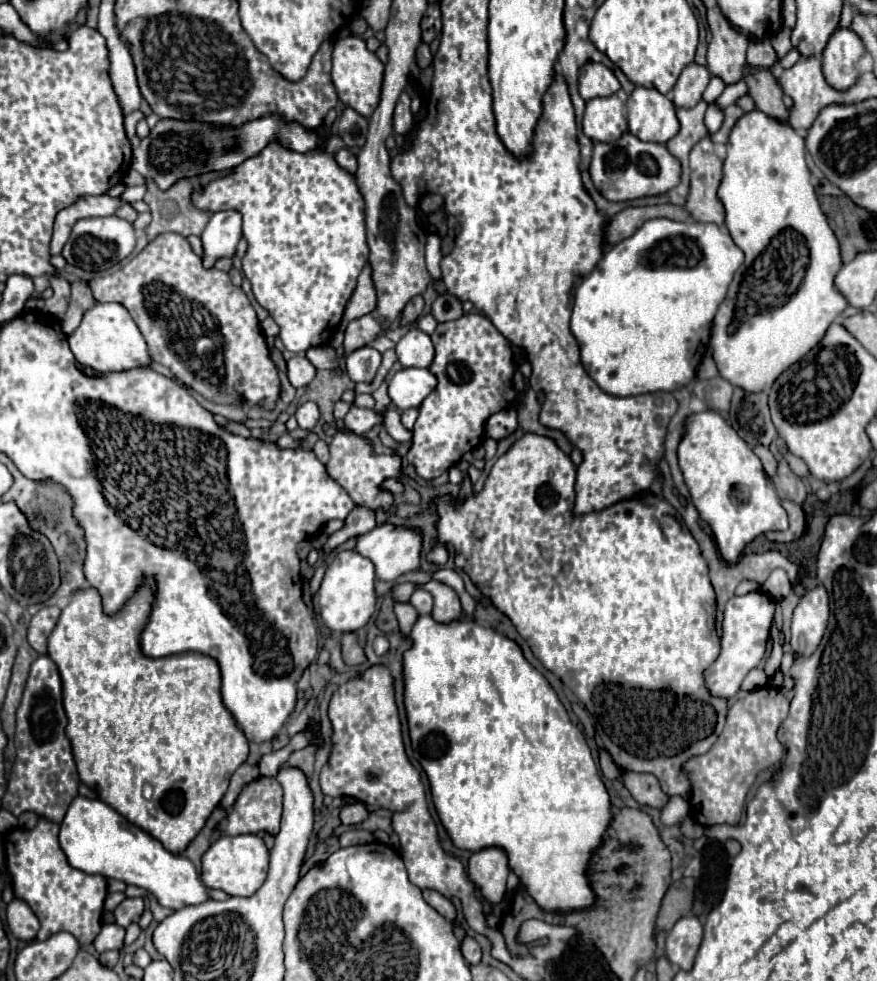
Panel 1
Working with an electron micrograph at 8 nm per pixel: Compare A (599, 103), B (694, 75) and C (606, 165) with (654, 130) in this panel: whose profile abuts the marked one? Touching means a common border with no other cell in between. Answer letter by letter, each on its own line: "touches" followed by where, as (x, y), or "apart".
A: touches (625, 115)
B: touches (673, 102)
C: touches (645, 140)

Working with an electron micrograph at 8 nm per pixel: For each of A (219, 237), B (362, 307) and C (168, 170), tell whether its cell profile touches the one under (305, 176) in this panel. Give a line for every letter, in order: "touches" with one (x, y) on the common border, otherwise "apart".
A: touches (238, 212)
B: touches (352, 292)
C: touches (280, 146)

